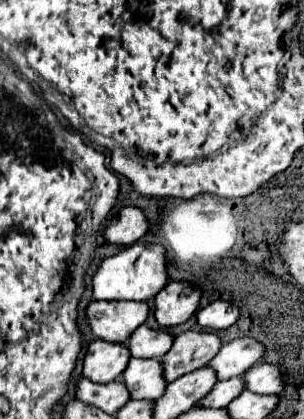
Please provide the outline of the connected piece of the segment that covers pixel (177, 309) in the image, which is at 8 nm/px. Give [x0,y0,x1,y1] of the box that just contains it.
[155,281,201,327]

